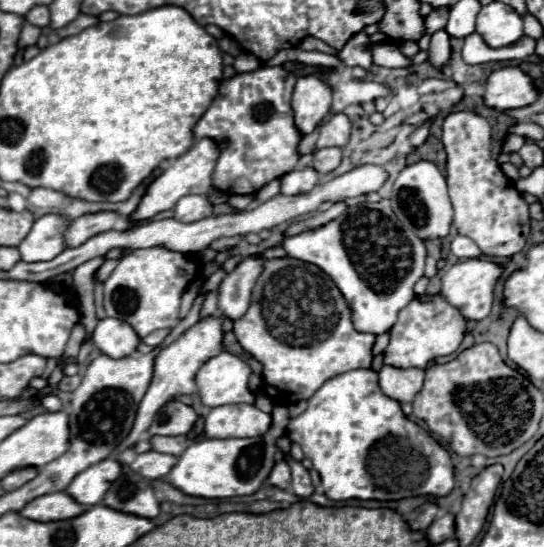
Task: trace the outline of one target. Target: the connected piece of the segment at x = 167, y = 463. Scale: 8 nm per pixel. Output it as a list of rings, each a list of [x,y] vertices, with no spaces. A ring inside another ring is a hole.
[[[147,451],[147,453],[141,453],[141,455],[135,457],[135,461],[131,463],[131,469],[135,473],[143,475],[145,479],[163,479],[175,463],[177,463],[175,455]]]

